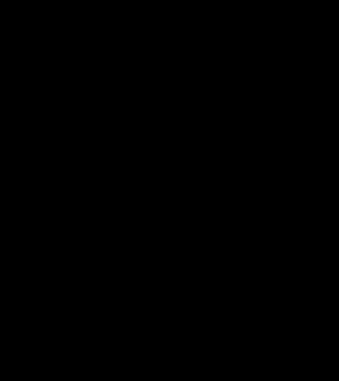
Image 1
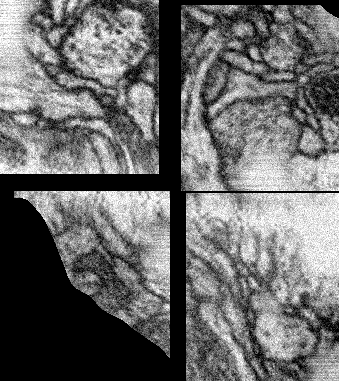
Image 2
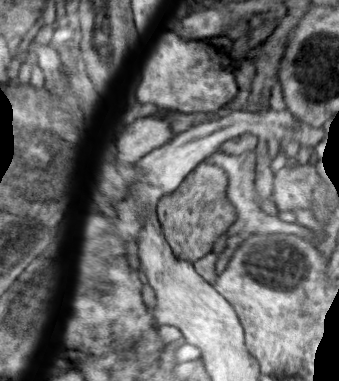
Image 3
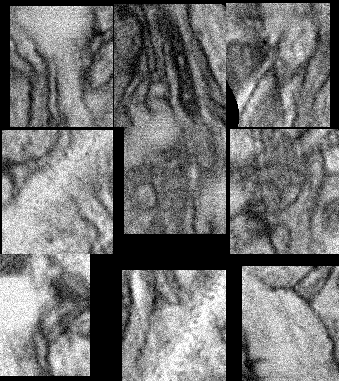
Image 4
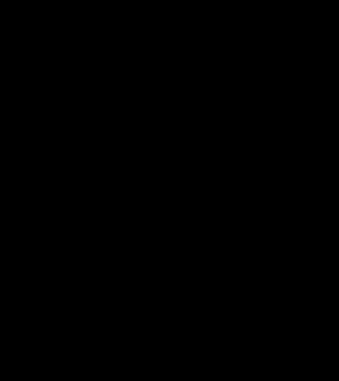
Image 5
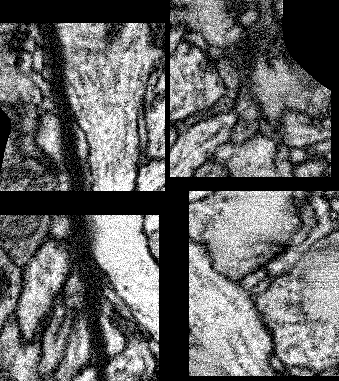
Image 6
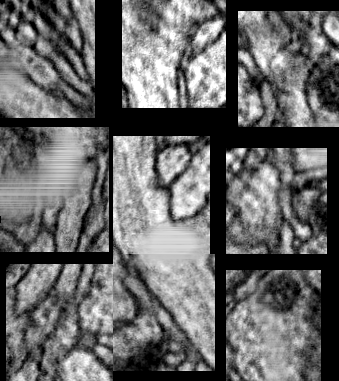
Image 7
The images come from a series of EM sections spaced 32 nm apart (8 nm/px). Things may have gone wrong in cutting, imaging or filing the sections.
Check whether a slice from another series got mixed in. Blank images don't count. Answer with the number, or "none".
none

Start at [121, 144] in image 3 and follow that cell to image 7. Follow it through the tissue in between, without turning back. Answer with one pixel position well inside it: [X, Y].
[173, 161]

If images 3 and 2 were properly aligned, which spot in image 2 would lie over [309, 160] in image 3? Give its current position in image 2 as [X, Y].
[267, 22]

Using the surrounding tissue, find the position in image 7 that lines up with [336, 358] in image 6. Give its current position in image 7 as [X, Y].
[288, 380]

